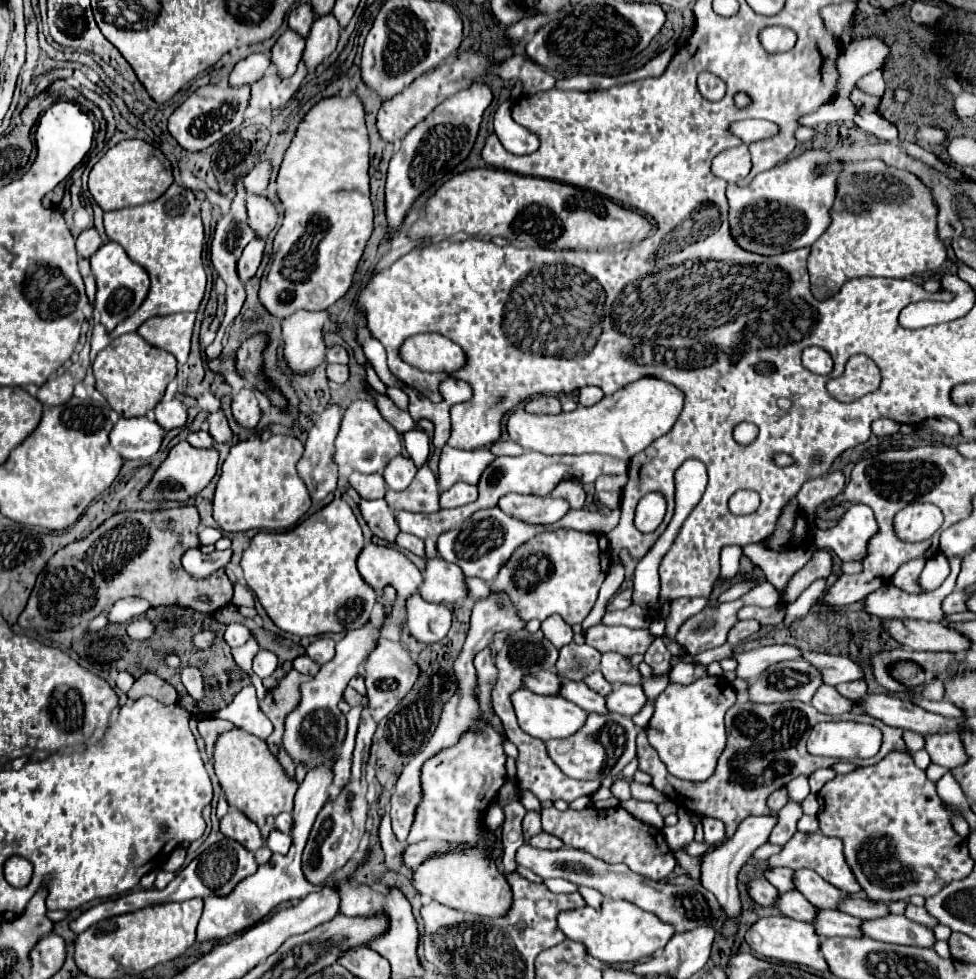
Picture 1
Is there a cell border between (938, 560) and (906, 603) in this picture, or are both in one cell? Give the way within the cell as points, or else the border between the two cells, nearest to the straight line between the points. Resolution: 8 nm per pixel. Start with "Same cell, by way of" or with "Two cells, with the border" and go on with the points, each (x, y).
Two cells, with the border (923, 593), (936, 590), (947, 579), (947, 576), (949, 576), (950, 574), (950, 564), (948, 559)

